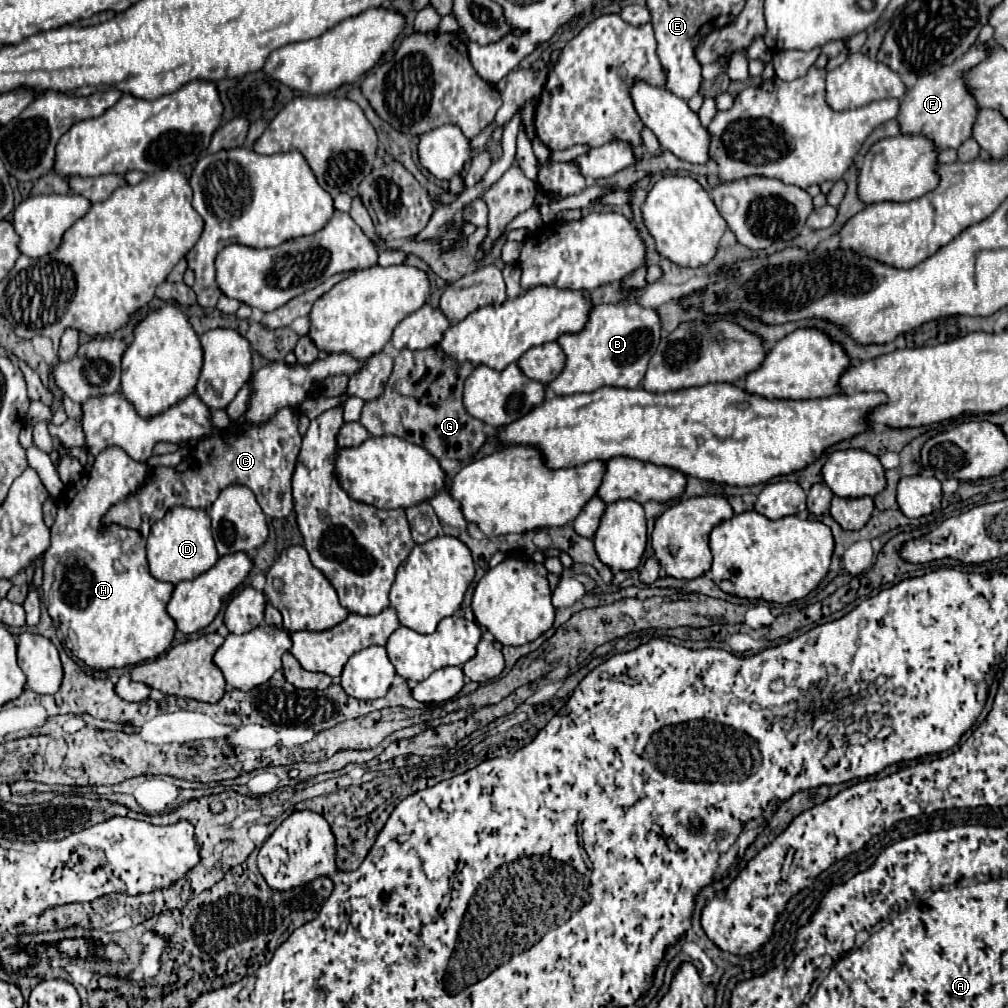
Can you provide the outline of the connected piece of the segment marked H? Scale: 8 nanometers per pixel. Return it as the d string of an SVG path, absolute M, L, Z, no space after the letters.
M111 446L95 456L93 464L83 472L81 480L67 488L57 500L59 510L55 524L51 526L51 546L47 548L43 560L43 566L53 570L55 576L45 604L49 616L55 620L55 626L63 632L65 644L71 648L73 656L83 660L93 670L123 668L145 660L155 660L171 646L177 632L175 620L167 614L167 602L175 586L151 576L145 558L145 536L119 524L101 528L101 518L105 512L137 492L147 482L147 476L151 476L147 464L135 462L121 448Z

